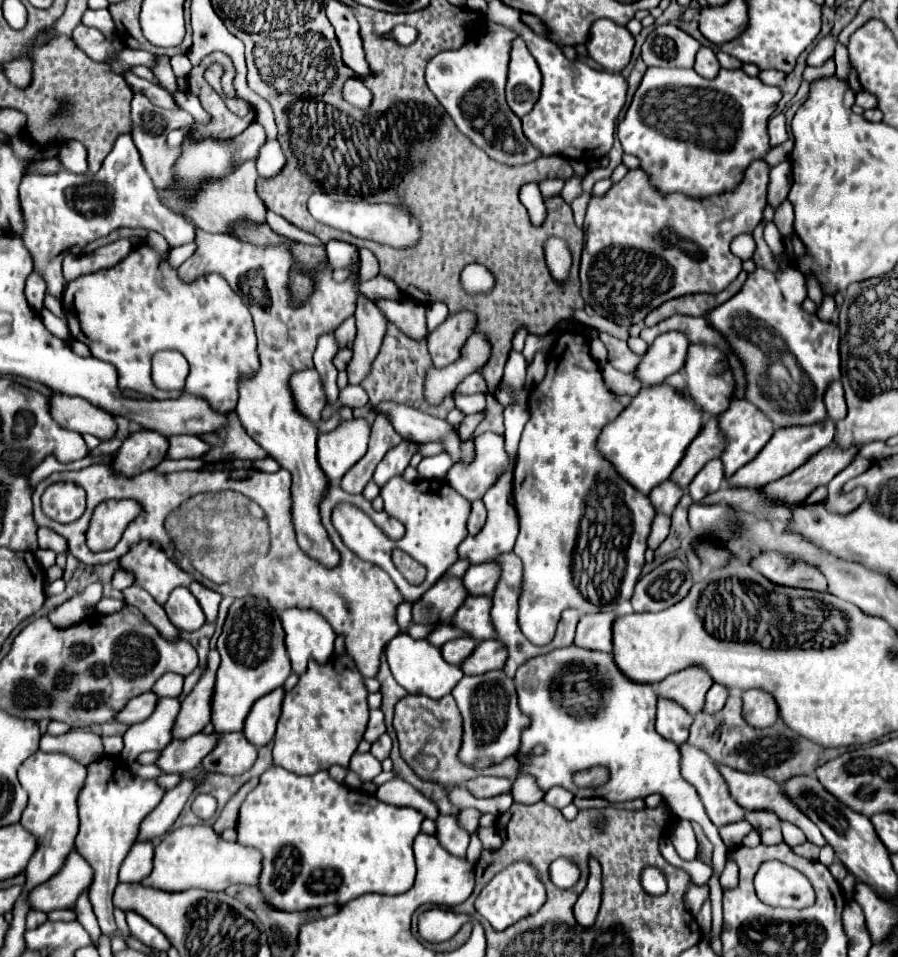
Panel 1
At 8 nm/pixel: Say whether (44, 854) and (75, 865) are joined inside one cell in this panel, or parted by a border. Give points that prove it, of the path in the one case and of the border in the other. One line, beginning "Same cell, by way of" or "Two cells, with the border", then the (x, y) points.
Two cells, with the border (43, 883), (60, 871), (70, 850), (75, 847)

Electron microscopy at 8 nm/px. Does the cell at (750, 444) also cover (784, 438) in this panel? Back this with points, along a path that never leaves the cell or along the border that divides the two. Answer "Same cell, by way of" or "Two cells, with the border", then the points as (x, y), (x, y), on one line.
Two cells, with the border (725, 477), (732, 476), (736, 470), (754, 460), (772, 439), (775, 429)

